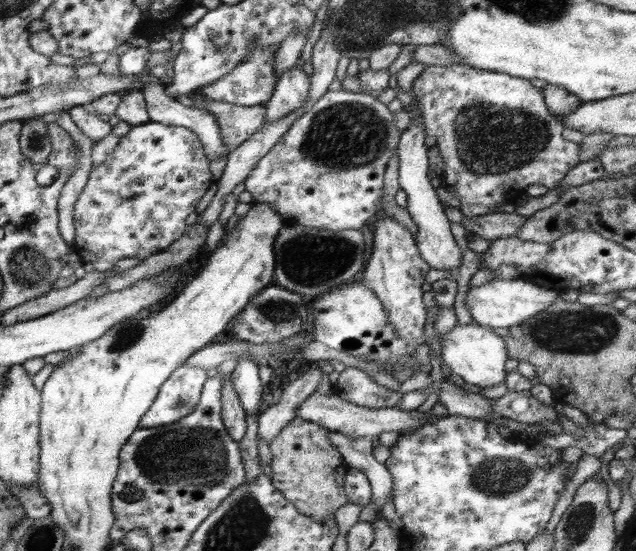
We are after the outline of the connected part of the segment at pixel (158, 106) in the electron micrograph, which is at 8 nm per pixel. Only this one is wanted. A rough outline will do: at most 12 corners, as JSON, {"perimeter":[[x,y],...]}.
{"perimeter":[[149,77],[140,91],[149,119],[196,133],[209,162],[230,150],[214,116],[182,105]]}

